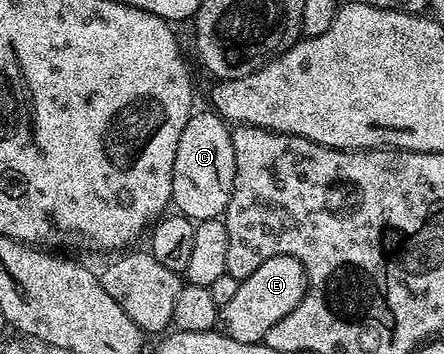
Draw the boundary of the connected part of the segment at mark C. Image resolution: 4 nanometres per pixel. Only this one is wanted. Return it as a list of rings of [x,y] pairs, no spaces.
[[[214,111],[192,112],[185,131],[181,131],[181,143],[177,143],[177,159],[173,159],[171,201],[174,208],[196,223],[222,218],[231,198],[234,178],[235,152],[228,122]]]

